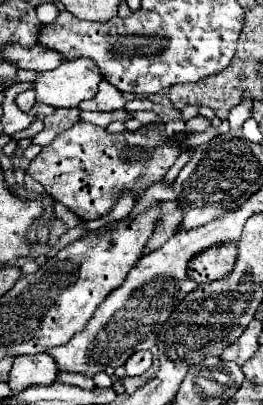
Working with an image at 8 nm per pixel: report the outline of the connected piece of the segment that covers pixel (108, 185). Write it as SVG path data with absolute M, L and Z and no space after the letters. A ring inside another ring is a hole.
M197 114L191 120L171 120L161 124L145 124L139 130L111 134L89 122L77 122L69 130L61 132L51 144L43 146L41 154L29 162L27 172L43 184L49 196L65 204L81 220L97 220L107 216L125 192L133 192L137 200L149 186L161 182L175 160L191 152L177 138L183 130L203 132L211 126L211 120Z

